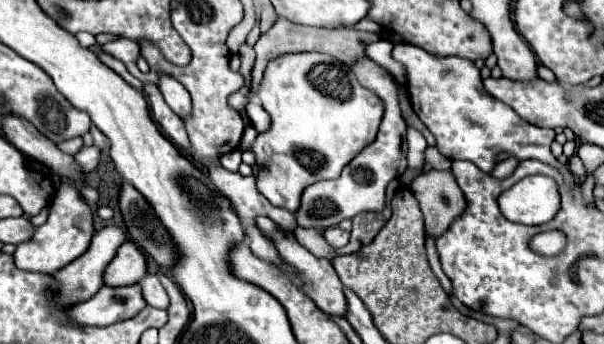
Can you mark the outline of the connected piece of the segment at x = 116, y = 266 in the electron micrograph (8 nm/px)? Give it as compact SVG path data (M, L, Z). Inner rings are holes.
M127 241L117 249L117 255L109 263L109 267L105 267L103 283L109 287L135 285L145 273L145 255L139 251L137 245Z

